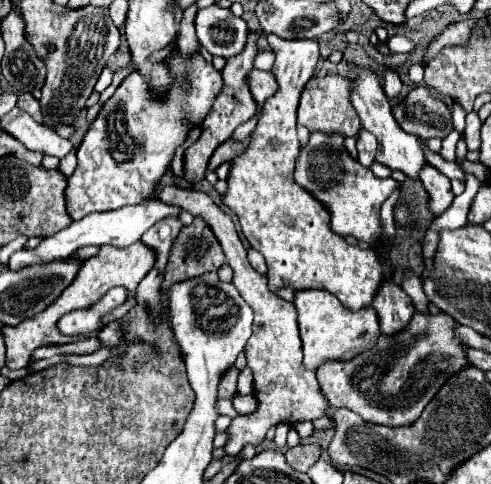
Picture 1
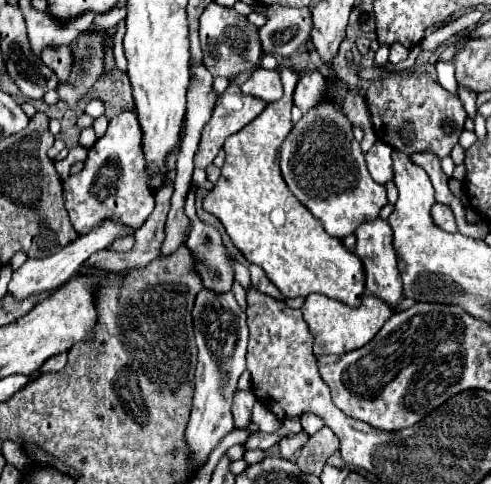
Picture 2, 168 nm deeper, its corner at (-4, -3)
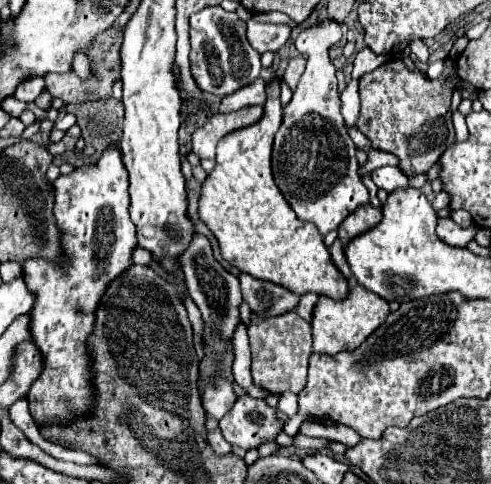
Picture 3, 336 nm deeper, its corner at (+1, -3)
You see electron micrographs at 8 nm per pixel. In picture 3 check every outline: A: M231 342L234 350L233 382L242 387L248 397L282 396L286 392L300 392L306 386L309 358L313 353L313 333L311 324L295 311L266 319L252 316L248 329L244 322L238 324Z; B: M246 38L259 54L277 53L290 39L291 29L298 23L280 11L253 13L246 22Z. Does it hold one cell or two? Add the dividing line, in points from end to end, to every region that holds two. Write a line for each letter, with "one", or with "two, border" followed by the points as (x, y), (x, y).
A: two, border (247, 329), (252, 379), (271, 393)
B: two, border (251, 18), (261, 22), (286, 23), (291, 28)

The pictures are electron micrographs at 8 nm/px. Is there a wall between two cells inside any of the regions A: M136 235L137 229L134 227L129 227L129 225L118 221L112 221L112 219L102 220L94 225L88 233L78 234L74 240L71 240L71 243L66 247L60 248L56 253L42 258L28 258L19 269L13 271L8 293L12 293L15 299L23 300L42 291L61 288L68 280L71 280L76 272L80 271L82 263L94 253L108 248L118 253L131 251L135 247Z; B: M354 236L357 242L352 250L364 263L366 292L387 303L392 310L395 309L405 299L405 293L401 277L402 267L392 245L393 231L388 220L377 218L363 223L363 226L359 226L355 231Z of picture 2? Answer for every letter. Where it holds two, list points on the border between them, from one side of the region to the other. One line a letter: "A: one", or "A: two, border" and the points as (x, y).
A: two, border (135, 235), (132, 234), (118, 238), (109, 247)
B: one

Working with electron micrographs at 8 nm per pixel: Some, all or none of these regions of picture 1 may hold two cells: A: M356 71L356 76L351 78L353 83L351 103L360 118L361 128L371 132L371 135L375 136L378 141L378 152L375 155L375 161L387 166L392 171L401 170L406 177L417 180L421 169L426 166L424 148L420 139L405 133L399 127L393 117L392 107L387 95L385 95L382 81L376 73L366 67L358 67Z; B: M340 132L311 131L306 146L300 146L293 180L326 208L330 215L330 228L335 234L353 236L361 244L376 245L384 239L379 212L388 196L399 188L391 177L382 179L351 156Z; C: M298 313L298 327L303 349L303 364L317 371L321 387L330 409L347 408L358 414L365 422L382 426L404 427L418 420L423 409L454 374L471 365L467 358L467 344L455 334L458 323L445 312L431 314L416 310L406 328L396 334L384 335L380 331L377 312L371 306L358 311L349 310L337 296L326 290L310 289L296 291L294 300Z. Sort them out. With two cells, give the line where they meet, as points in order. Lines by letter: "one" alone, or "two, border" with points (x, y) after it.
A: one
B: one
C: two, border (381, 332), (371, 347), (364, 349), (352, 358), (328, 359), (316, 369)

